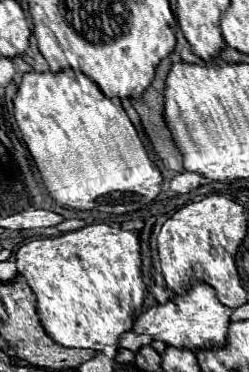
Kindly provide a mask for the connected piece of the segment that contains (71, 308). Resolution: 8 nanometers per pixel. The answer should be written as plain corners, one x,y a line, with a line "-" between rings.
89,224
81,230
61,234
57,238
39,238
23,244
17,254
17,270
25,276
31,290
37,296
37,310
41,324
49,338
61,346
91,348
97,346
117,346
117,340
123,332
131,330
133,316
141,310
147,288
141,276
141,256
139,256
139,238
135,232
115,230
107,224

